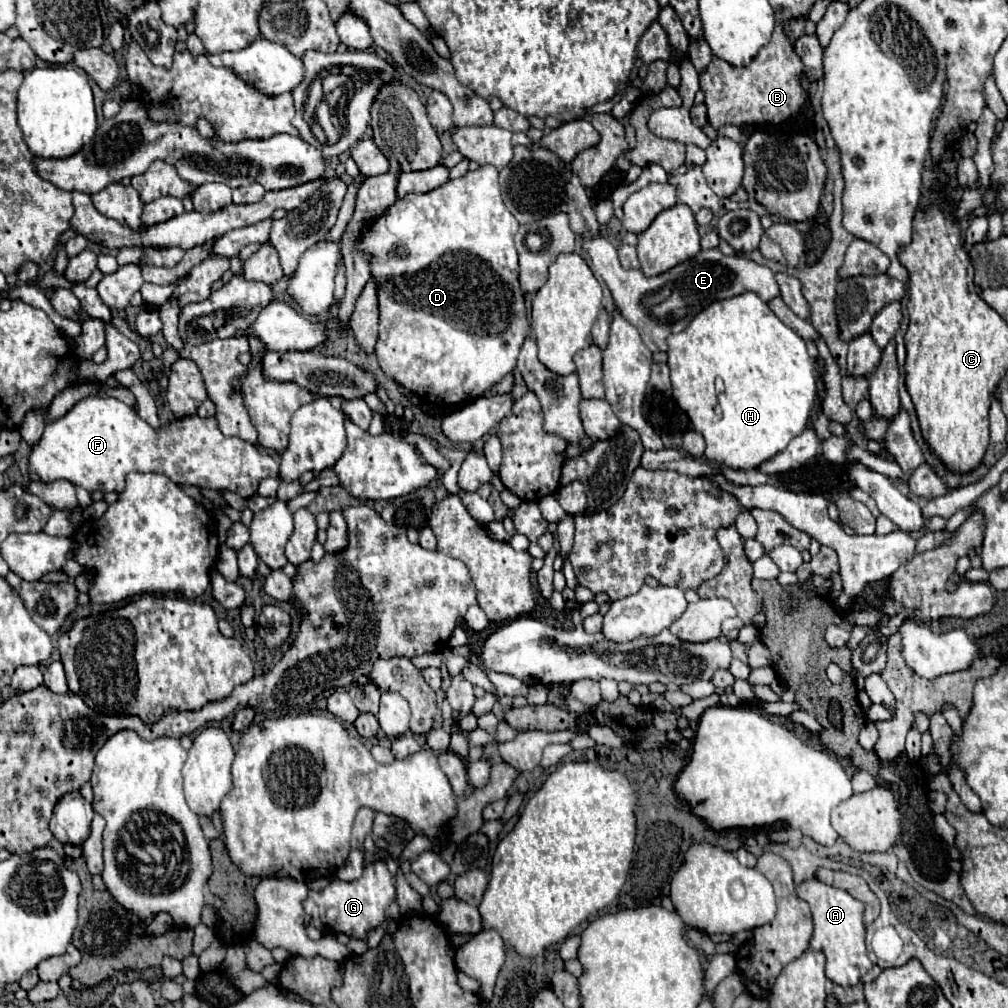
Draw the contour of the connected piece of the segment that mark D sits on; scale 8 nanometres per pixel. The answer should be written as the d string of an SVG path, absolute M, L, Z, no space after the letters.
M484 165L478 171L468 171L462 179L450 179L448 183L444 183L442 187L430 193L408 195L406 199L396 199L396 203L372 223L370 231L362 237L358 247L372 255L372 275L378 277L380 333L378 333L378 343L376 343L376 355L386 375L390 375L396 383L402 383L406 389L410 389L420 399L444 401L444 403L456 405L456 403L470 399L472 395L480 397L484 391L488 391L492 385L496 385L504 375L508 375L516 367L518 353L522 349L526 333L530 331L528 319L526 319L524 293L520 291L520 283L518 283L518 253L514 247L514 233L518 231L518 227L520 227L518 221L506 209L500 197L498 171L492 165Z

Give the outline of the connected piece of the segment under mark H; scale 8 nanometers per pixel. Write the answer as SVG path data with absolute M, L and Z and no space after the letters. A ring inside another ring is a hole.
M750 291L710 303L682 333L670 335L668 367L674 399L690 417L694 429L706 439L706 459L732 469L756 469L762 461L786 449L790 439L806 429L810 409L816 401L814 359L806 351L804 339ZM718 379L724 381L722 391L716 391Z

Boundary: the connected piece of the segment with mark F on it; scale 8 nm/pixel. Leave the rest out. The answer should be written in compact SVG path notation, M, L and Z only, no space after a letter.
M84 397L78 401L64 417L46 425L40 443L30 453L30 469L42 481L58 481L66 479L74 485L84 487L86 491L116 491L124 489L124 479L130 471L140 473L160 473L170 477L178 485L196 485L202 489L214 491L240 491L250 499L258 491L258 483L264 477L278 477L278 461L270 455L260 455L250 443L244 443L236 437L224 437L216 425L214 417L198 417L190 415L190 419L182 419L182 423L168 421L166 425L154 429L144 419L140 419L134 409L112 397Z

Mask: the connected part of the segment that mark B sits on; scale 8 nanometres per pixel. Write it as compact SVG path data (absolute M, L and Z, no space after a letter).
M776 23L774 27L770 43L764 45L754 57L754 61L746 67L734 67L714 55L706 71L700 73L700 89L706 95L708 123L714 129L720 129L724 125L746 127L764 123L784 123L800 111L808 97L800 83L802 71L804 63L794 53L794 45L790 43L790 39L786 39L786 33L782 31L780 23Z

